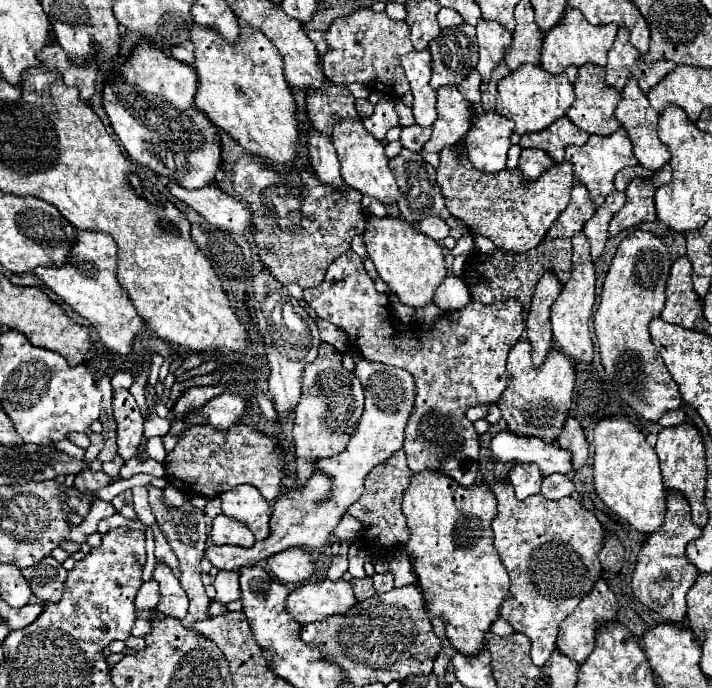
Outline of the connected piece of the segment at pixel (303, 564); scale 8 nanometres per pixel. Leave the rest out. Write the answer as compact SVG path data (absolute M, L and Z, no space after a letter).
M288 548L268 558L272 574L286 584L302 584L314 574L314 562L304 548Z

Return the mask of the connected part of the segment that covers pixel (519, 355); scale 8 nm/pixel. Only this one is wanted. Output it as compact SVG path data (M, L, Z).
M518 340L508 354L508 384L496 402L502 418L508 424L508 430L518 436L536 436L548 444L552 444L566 418L572 404L574 392L574 368L570 360L556 348L550 348L546 362L542 366L532 366L530 360L532 346L526 340Z

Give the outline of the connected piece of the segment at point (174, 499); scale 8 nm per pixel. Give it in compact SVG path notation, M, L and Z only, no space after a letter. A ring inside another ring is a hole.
M166 486L164 488L164 502L168 506L172 506L172 508L178 508L178 506L182 506L186 502L186 496L180 490L176 490L174 486Z

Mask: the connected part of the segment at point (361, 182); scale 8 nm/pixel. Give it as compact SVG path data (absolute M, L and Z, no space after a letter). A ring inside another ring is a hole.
M344 118L342 122L338 122L338 126L334 126L332 130L332 144L336 148L338 160L340 160L340 170L342 170L342 178L348 186L360 190L362 194L374 196L384 204L392 204L398 200L400 192L398 192L398 184L394 174L390 172L388 166L388 158L384 154L384 144L374 140L366 128L362 126L360 118Z

